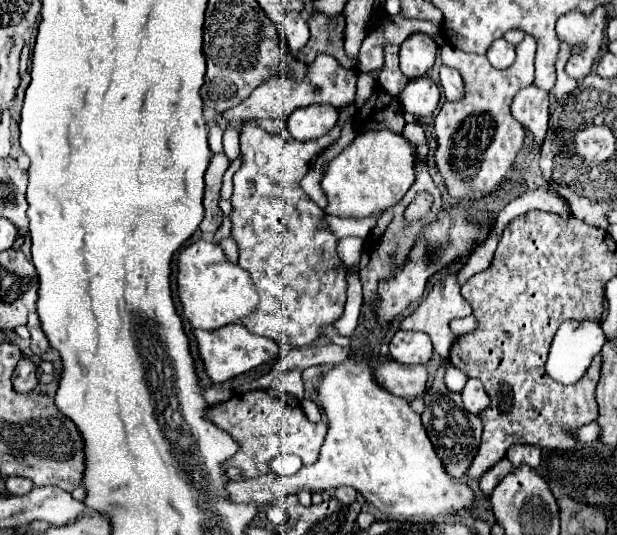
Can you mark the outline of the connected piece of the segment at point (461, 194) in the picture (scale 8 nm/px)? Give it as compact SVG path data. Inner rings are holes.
M526 36L516 46L516 62L508 70L496 70L490 66L486 56L466 54L450 44L440 48L442 64L454 66L464 76L468 92L460 102L446 102L434 122L438 150L436 164L442 174L448 194L456 200L480 202L484 196L490 196L512 170L514 160L524 144L524 128L510 114L510 104L516 92L534 82L534 54L536 38Z

